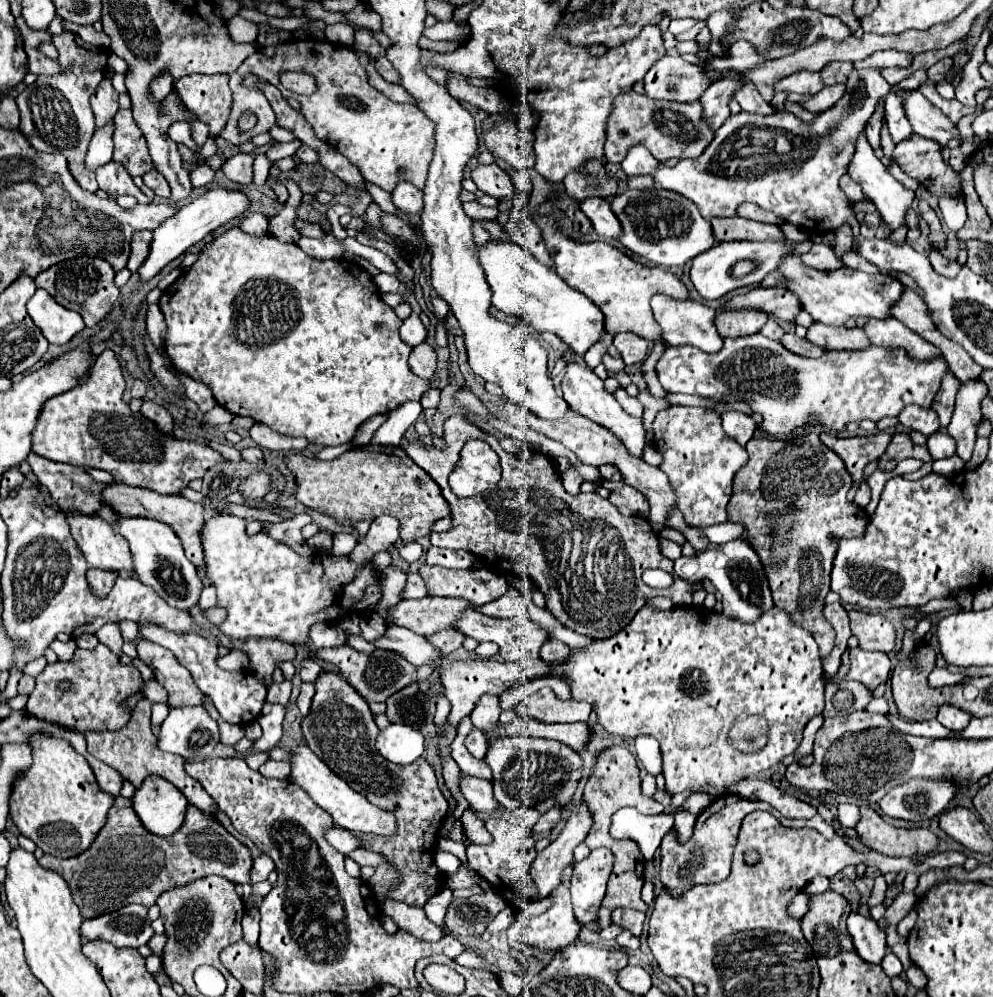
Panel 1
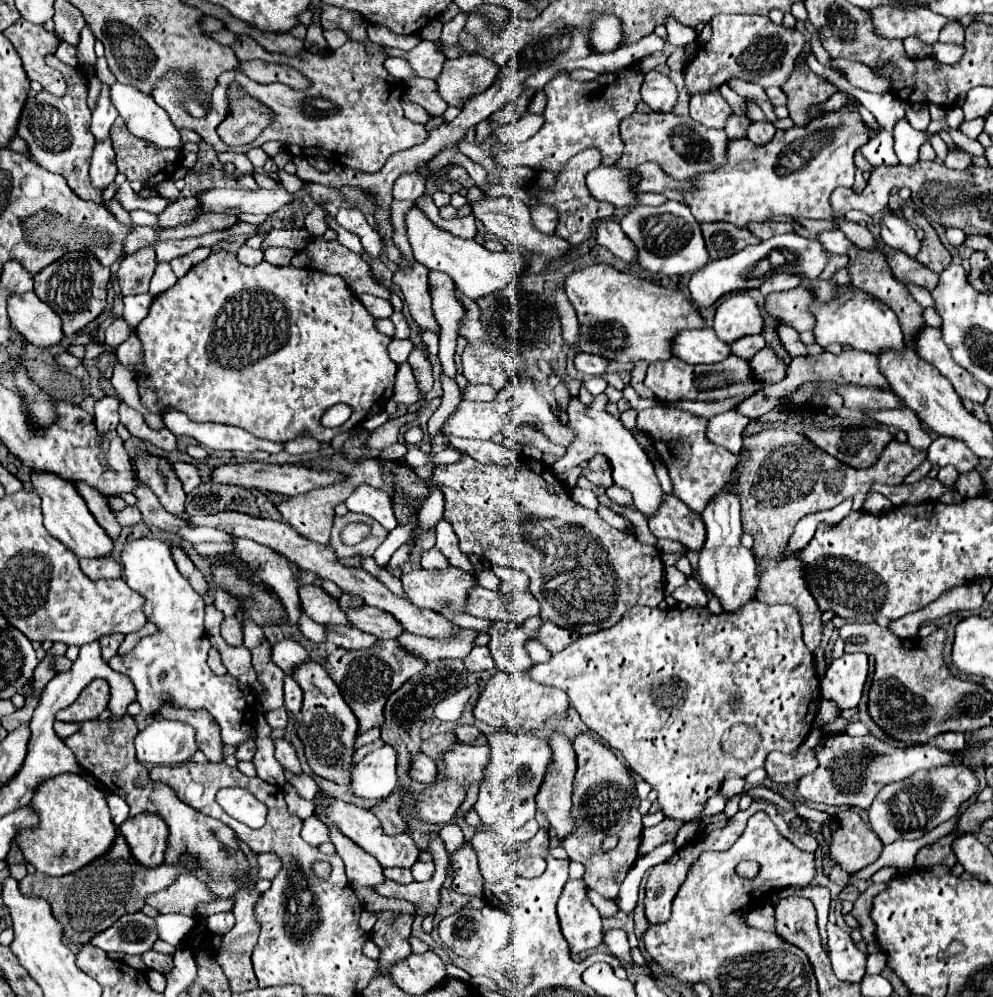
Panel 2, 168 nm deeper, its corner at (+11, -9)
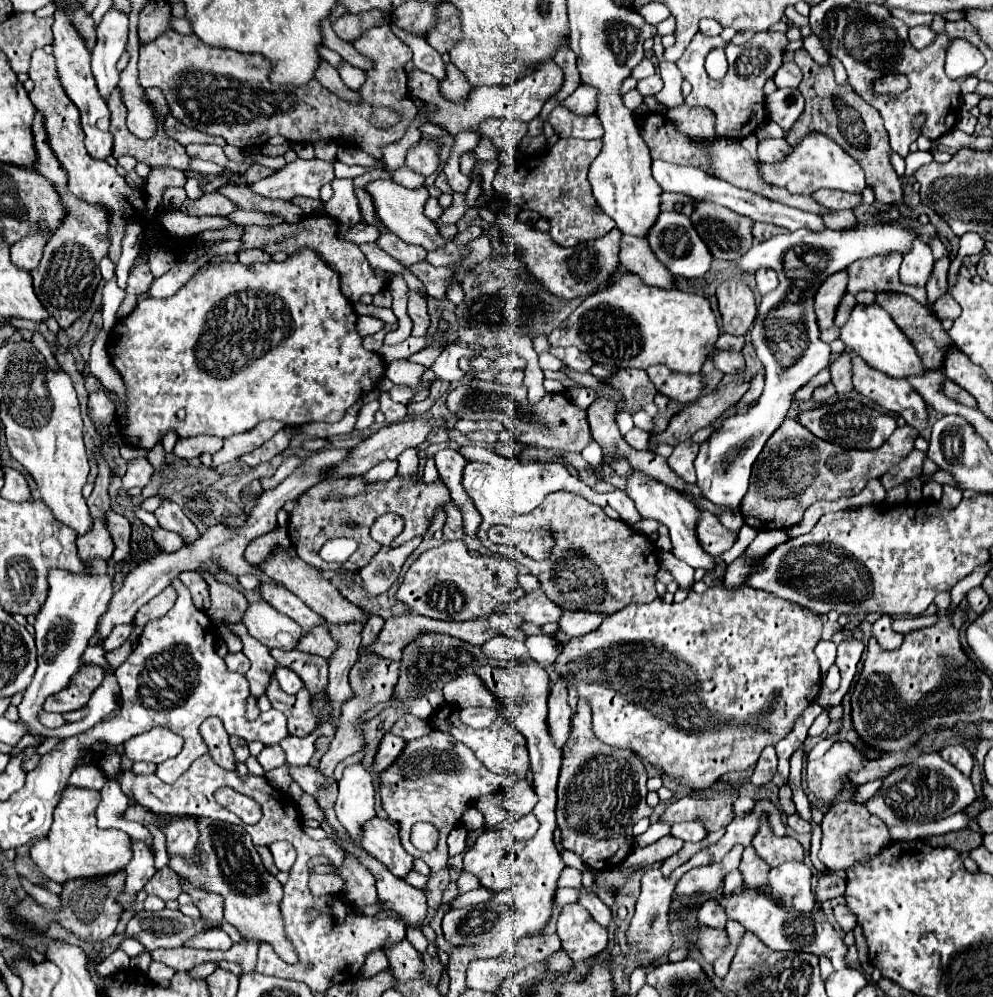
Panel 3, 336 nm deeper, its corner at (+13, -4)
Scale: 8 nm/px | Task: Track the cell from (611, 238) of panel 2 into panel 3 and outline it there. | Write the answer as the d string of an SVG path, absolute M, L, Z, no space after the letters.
M623 236L619 256L621 256L621 266L627 272L637 274L647 286L657 286L663 290L677 288L675 276L655 258L647 240L635 236Z

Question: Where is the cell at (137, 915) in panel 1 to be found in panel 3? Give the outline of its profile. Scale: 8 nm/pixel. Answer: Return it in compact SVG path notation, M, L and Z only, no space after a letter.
M161 910L161 912L137 912L127 924L125 934L139 940L149 952L157 948L181 948L197 934L207 932L209 924L205 918L193 922L181 910Z

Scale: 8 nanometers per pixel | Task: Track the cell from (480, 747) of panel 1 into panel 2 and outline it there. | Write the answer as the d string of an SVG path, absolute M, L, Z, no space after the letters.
M461 725L461 727L457 727L457 729L455 729L455 733L457 733L459 743L469 745L469 743L473 743L473 741L477 739L479 729L477 729L477 727L473 727L473 725Z

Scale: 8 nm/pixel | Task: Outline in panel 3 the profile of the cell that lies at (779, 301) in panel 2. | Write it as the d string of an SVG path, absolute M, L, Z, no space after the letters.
M847 270L833 274L831 278L827 278L827 282L823 282L823 286L819 288L819 294L815 294L815 312L819 318L821 330L827 330L833 326L837 306L843 294L847 292L847 280L849 280Z

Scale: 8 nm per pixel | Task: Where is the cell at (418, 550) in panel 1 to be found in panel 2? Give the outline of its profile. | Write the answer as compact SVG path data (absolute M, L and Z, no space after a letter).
M449 567L445 571L417 569L403 573L401 581L413 605L433 609L447 619L463 611L469 587L477 585L475 575L465 573L457 567Z

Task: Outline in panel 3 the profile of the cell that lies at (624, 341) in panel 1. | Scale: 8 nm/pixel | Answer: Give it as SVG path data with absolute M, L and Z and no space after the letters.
M551 348L549 352L555 358L559 358L565 366L569 366L571 370L577 370L577 372L587 372L593 366L593 360L579 348Z

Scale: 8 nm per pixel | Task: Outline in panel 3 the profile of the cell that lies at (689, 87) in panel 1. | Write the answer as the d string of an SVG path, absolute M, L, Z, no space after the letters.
M653 74L651 78L637 82L637 90L641 92L641 96L655 96L661 88L663 88L663 80L659 74Z

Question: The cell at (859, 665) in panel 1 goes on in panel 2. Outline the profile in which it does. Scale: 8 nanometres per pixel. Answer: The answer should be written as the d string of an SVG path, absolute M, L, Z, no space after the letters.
M863 652L835 659L821 679L821 695L835 701L841 709L857 707L868 677L869 660Z

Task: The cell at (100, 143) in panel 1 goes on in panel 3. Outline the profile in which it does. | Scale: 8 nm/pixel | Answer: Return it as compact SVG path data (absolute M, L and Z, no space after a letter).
M117 8L107 10L97 26L97 46L93 50L91 68L103 98L107 98L107 94L119 82L119 70L115 64L127 46L127 26L127 14Z

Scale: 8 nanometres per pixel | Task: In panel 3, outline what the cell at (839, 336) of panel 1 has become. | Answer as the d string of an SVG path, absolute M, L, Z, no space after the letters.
M853 356L853 386L857 392L865 394L885 410L903 416L915 430L923 432L927 428L927 404L907 380L891 378L867 366L863 358Z

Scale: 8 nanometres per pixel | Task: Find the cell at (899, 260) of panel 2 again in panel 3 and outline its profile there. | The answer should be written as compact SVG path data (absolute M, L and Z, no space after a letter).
M891 254L891 258L867 258L863 262L855 262L855 266L849 266L849 294L859 294L865 290L871 290L875 294L879 292L899 292L911 296L921 306L927 306L927 292L925 288L915 286L903 286L899 282L899 264L901 256Z

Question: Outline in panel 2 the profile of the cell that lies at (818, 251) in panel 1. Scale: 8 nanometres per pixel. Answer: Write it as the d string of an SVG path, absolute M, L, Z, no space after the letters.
M775 273L771 277L765 279L765 283L761 285L761 293L769 295L773 291L785 291L785 289L793 289L799 287L803 283L803 275L801 273Z

